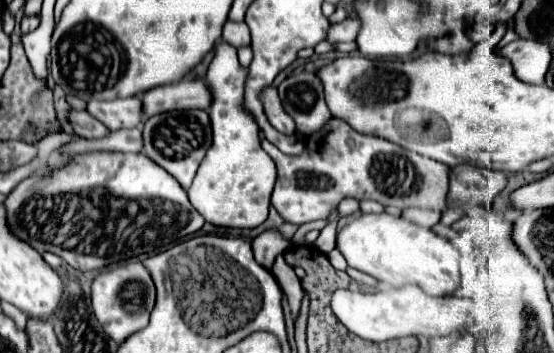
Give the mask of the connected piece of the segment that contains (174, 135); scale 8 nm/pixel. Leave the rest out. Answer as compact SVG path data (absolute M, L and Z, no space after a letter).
M189 109L189 111L167 111L155 115L145 121L143 125L143 141L145 141L145 155L161 165L167 173L171 173L181 187L189 189L199 163L203 161L207 149L211 147L211 123L209 115L203 109Z

